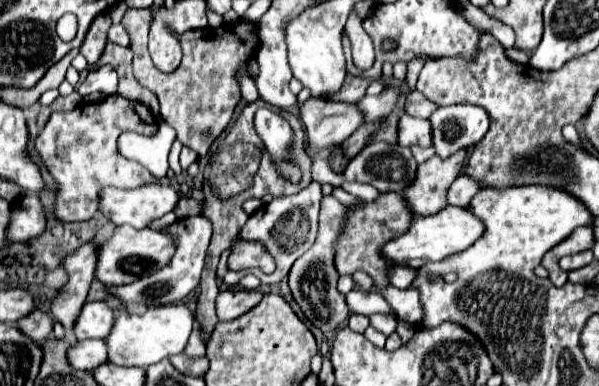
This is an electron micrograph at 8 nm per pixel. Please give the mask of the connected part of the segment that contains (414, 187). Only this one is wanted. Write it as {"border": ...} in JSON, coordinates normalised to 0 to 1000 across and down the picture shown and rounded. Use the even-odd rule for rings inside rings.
{"border":[[[778,391],[768,402],[758,396],[755,407],[748,407],[748,417],[725,402],[718,417],[698,427],[691,469],[671,495],[671,510],[678,516],[688,557],[725,557],[748,531],[745,495],[755,469],[768,453],[775,433],[775,407]]]}

